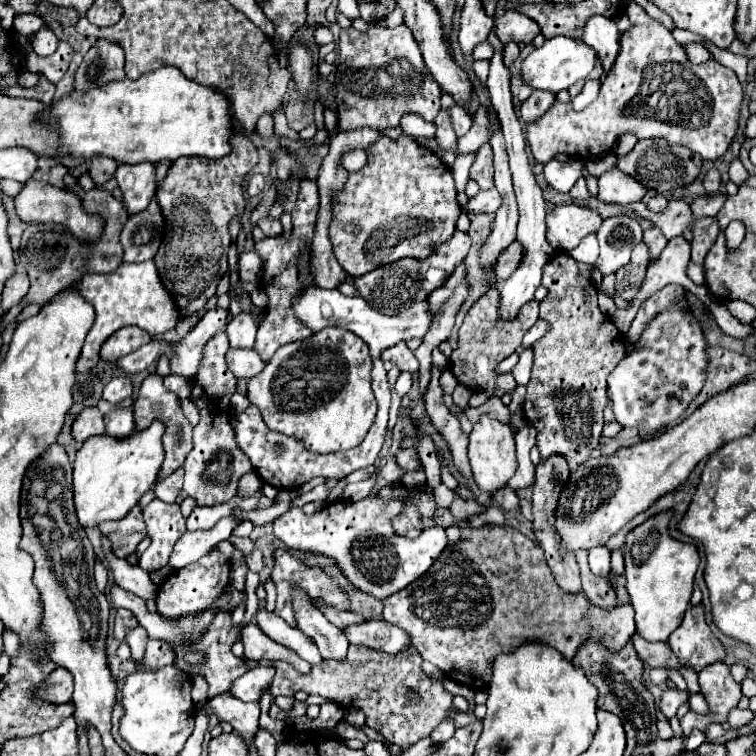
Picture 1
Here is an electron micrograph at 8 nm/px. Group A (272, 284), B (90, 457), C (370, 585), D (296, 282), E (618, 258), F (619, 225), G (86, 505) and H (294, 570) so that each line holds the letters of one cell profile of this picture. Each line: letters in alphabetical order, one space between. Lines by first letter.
A D
B G
C
E F
H

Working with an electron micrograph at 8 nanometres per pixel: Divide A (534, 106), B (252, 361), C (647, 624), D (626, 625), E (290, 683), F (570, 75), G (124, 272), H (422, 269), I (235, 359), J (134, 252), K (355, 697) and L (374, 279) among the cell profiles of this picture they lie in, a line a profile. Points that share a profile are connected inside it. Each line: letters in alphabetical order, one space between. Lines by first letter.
A
B I
C
D
E K
F
G
H L
J

